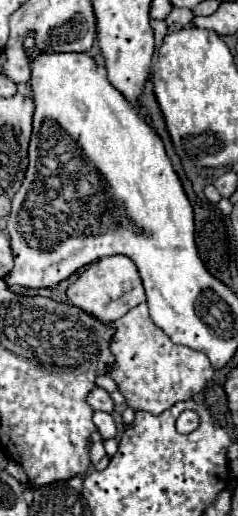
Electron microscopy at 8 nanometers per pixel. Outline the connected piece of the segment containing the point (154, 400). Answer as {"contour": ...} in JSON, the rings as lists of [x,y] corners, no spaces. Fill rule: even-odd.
{"contour":[[[146,302],[134,306],[128,314],[112,324],[116,326],[116,336],[110,348],[116,356],[116,362],[110,366],[110,378],[118,384],[118,390],[124,394],[126,404],[134,412],[146,410],[158,416],[172,404],[194,398],[194,394],[198,394],[212,378],[214,368],[208,356],[204,352],[174,344],[152,322]]]}

